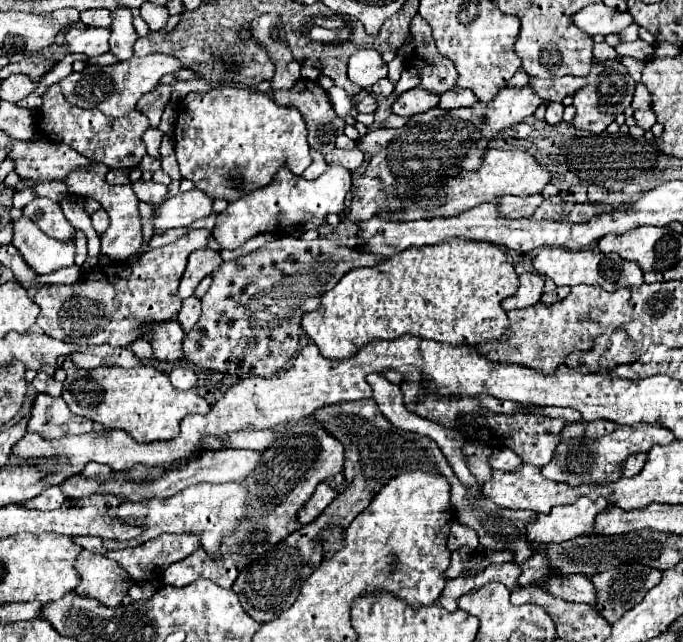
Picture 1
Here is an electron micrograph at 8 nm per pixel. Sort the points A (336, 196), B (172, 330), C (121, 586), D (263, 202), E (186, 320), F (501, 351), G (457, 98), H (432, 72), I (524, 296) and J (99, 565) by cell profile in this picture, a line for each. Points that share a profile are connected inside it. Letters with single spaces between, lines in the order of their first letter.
A D
B
C J
E
F
G
H
I

